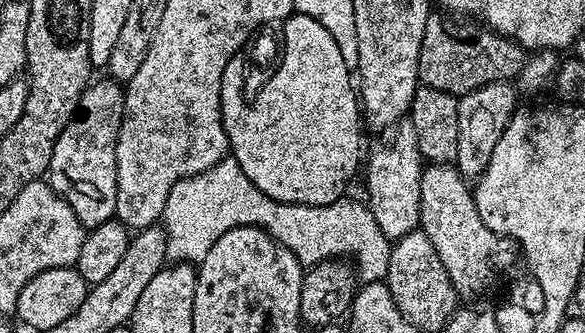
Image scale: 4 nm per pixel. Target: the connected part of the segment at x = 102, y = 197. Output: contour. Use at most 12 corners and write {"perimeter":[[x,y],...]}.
{"perimeter":[[125,87],[84,89],[46,181],[85,228],[113,221]]}

